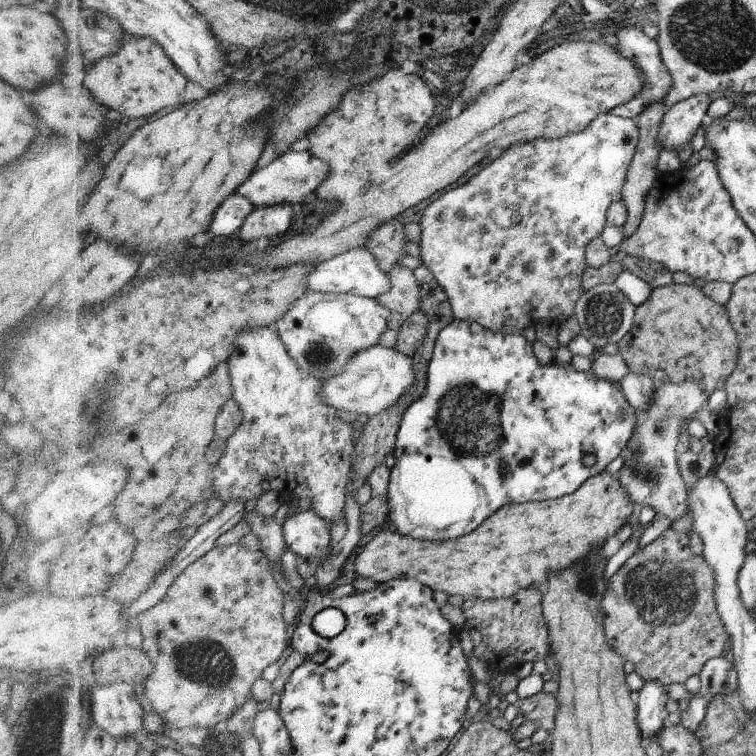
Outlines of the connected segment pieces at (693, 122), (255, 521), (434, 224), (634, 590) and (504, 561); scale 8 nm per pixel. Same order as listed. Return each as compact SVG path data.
M708 93L695 94L666 109L658 133L659 149L680 152L685 145L690 144L696 130L707 122L707 110L711 102Z
M257 510L248 513L247 520L251 523L252 532L258 534L262 542L263 551L269 556L273 563L282 562L284 550L289 548L283 527L272 519L267 519L257 514Z
M612 113L598 115L584 130L570 133L560 139L534 139L527 143L516 143L508 148L502 156L493 163L482 168L468 182L446 192L434 200L423 212L420 224L422 227L421 259L424 266L433 274L434 282L440 285L447 296L454 318L461 321L472 321L481 324L492 332L519 333L524 328L534 327L539 322L553 319L561 324L566 319L575 316L576 304L582 288L582 274L589 264L586 262L586 249L595 238L601 236L606 224L606 210L610 204L622 198L622 189L626 182L628 169L635 155L638 144L639 130L635 120L625 119Z
M668 527L656 540L642 547L642 550L636 551L626 562L614 573L614 576L608 580L608 588L606 589L604 600L602 600L601 608L605 614L604 627L606 642L611 645L613 651L618 653L625 661L634 664L634 672L639 674L645 681L658 681L664 686L673 682L684 683L692 676L698 676L700 671L704 670L705 664L714 657L720 657L724 650L724 640L728 640L728 629L722 622L721 615L717 611L717 602L714 602L714 594L712 594L712 604L710 604L710 592L712 592L712 570L706 559L702 555L696 556L690 550L687 534L678 534L678 531Z
M602 471L596 476L590 477L576 492L563 496L562 500L546 500L546 502L526 502L526 504L508 504L506 508L502 508L502 512L496 512L494 516L490 516L490 520L486 520L486 524L482 524L482 528L476 528L472 534L468 536L462 536L458 540L446 540L446 542L422 542L422 539L410 539L409 536L402 535L394 531L389 525L385 525L385 531L376 535L372 541L367 544L360 552L360 555L356 558L355 568L359 576L364 578L370 578L377 583L385 583L398 577L405 579L416 579L421 581L423 585L428 585L434 589L434 592L446 592L446 594L460 594L460 596L474 596L474 598L480 598L480 600L496 600L506 599L510 596L514 596L520 588L528 588L528 586L540 586L540 584L546 584L548 582L548 574L550 572L558 572L558 570L564 570L568 566L572 566L576 560L584 558L589 555L590 551L603 548L604 544L610 536L614 536L622 526L628 523L628 518L632 514L635 502L629 495L629 490L617 479L616 474Z

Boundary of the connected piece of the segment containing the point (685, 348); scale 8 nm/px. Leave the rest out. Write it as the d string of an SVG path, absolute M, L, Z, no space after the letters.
M671 283L655 288L648 300L636 307L632 328L618 343L618 350L632 373L648 375L658 385L663 381L682 384L686 379L701 380L705 391L711 395L714 390L724 388L729 376L736 370L740 340L726 306L716 303L695 285Z

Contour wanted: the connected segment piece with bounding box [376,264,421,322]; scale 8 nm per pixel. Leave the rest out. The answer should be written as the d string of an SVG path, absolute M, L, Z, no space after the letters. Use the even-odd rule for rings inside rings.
M400 264L394 265L388 276L392 281L392 288L376 300L391 310L392 318L402 322L421 307L420 284L414 278L414 272Z

